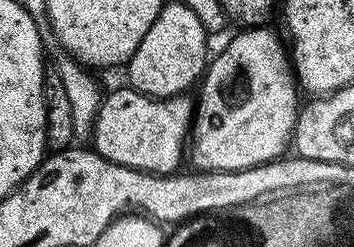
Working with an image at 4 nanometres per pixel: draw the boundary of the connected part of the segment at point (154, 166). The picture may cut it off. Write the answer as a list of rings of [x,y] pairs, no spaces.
[[[134,88],[115,90],[102,99],[95,116],[94,129],[89,138],[95,153],[117,166],[128,166],[131,170],[142,170],[148,174],[166,175],[180,169],[179,161],[184,161],[185,147],[193,124],[194,101],[190,95],[175,95],[172,98],[151,98]]]

